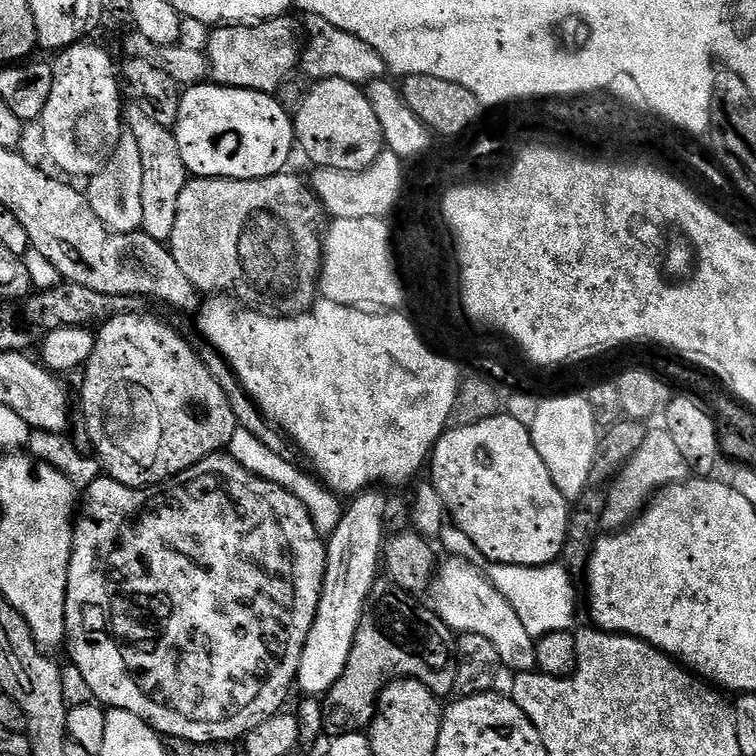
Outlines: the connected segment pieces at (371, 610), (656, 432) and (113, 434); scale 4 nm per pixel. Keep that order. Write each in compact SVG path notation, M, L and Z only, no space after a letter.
M384 578L377 579L372 593L368 595L368 603L364 605L362 618L358 622L346 670L342 670L342 678L334 682L334 686L322 700L324 732L327 735L335 738L367 730L372 724L372 719L376 717L376 703L380 701L382 690L396 680L417 680L426 685L435 696L441 698L451 697L457 691L456 679L460 665L457 637L451 628L439 620L427 603L419 604L416 599L413 593L402 590L397 584Z
M663 427L652 428L641 441L639 450L628 459L615 479L611 481L612 493L608 496L608 505L605 506L604 513L602 511L599 513L599 523L603 527L605 524L608 527L605 529L612 534L627 528L643 513L649 497L670 484L678 484L689 479L689 476L690 469L686 458L682 458L682 450L678 450L678 445L671 434Z
M127 312L99 325L94 354L90 354L82 369L84 385L80 388L80 404L84 407L82 424L88 429L91 447L100 455L108 471L105 473L131 488L165 483L208 456L223 453L238 427L222 386L206 370L199 351L192 349L170 325L148 315Z

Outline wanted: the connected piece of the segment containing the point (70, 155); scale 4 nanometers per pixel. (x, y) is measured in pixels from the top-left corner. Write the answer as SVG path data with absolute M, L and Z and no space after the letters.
M79 42L63 49L54 60L54 90L50 90L50 102L46 102L46 110L40 115L39 127L44 127L44 152L61 168L63 175L68 178L76 178L72 176L84 176L83 178L91 178L94 174L98 174L98 170L102 170L102 166L110 158L110 154L118 146L121 136L126 132L126 106L124 102L120 102L120 92L122 96L122 80L118 75L118 64L112 61L112 56L104 48L99 48L96 44L88 44L92 42Z

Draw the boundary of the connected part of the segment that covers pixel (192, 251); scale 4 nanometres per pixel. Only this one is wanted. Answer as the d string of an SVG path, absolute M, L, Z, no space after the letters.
M285 170L277 176L254 178L253 180L231 180L230 178L203 178L189 179L188 185L182 190L178 198L178 218L174 221L174 234L166 242L174 262L186 273L186 278L201 294L235 294L241 301L268 300L272 296L272 304L277 313L295 314L307 312L318 299L318 285L320 283L320 262L324 259L324 233L326 231L326 213L320 199L312 192L312 185L307 179L300 176L291 176L291 171Z

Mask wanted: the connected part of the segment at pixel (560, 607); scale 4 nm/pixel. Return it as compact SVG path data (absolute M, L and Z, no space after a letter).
M553 562L537 568L500 566L495 571L496 589L504 593L510 606L514 606L518 618L522 618L526 630L532 637L566 632L573 627L571 624L576 620L576 588L572 585L573 573L563 563Z

